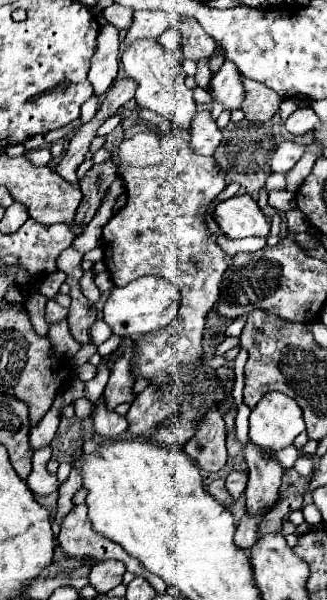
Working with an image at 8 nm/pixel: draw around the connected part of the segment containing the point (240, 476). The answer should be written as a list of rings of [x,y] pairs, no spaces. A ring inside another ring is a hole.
[[[231,471],[229,477],[225,479],[225,483],[227,483],[227,491],[231,493],[231,497],[239,499],[243,495],[243,491],[245,491],[245,485],[247,485],[247,473]]]

